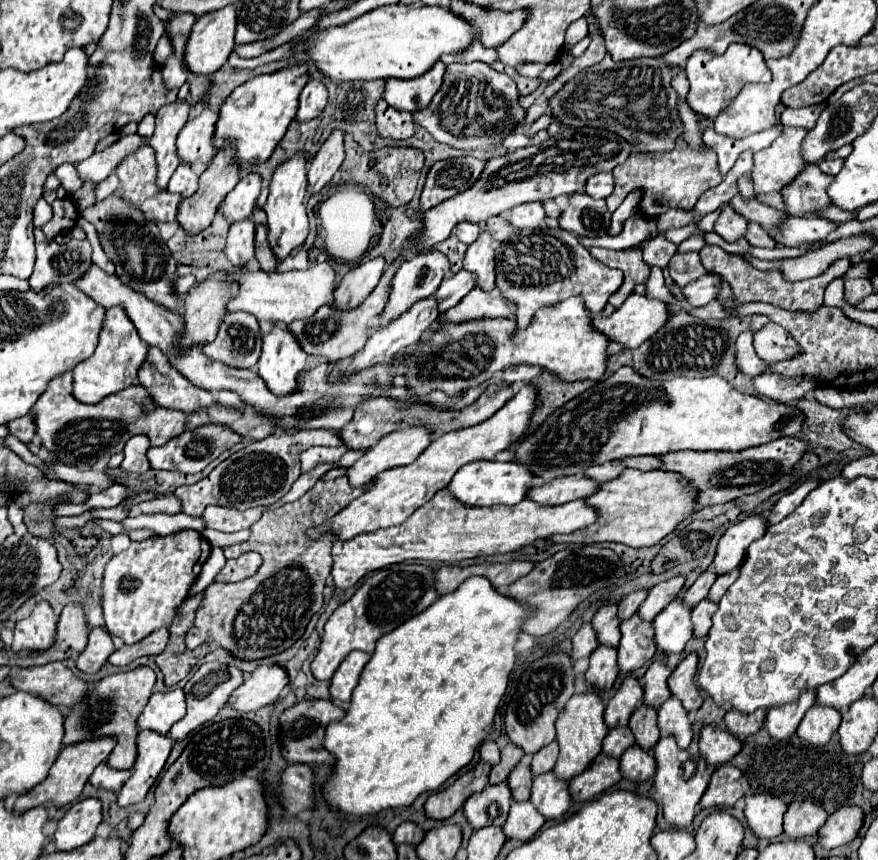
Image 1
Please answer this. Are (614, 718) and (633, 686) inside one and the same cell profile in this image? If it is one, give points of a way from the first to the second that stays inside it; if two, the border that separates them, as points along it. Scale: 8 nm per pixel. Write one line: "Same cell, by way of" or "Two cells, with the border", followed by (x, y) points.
Same cell, by way of (618, 703)

